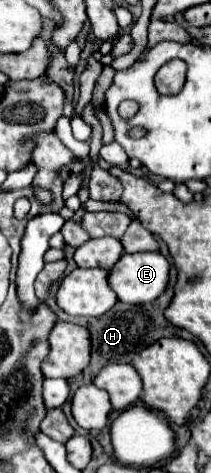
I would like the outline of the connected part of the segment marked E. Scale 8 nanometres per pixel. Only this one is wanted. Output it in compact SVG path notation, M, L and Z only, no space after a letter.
M160 252L124 254L110 274L118 300L128 304L154 302L168 286L170 262Z

